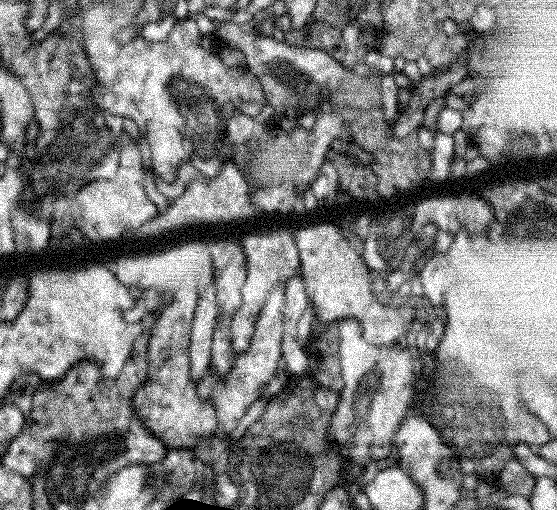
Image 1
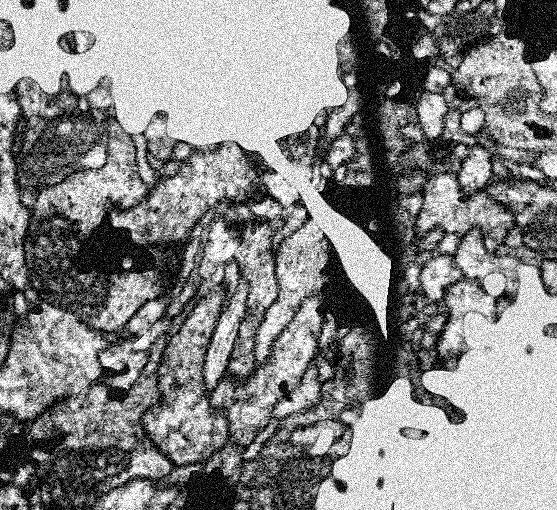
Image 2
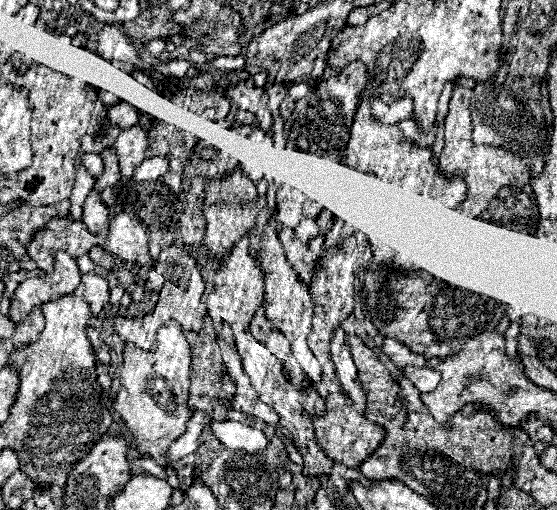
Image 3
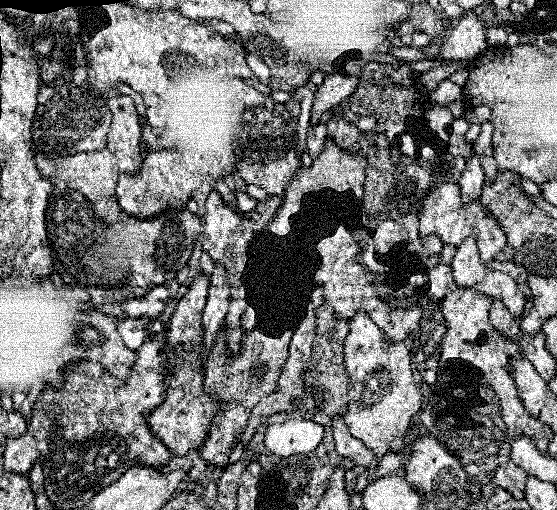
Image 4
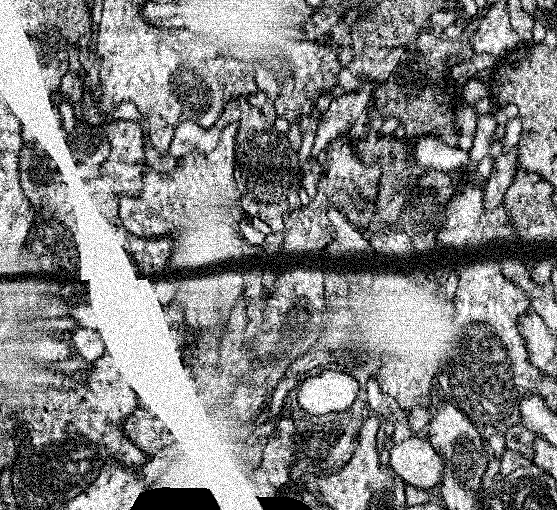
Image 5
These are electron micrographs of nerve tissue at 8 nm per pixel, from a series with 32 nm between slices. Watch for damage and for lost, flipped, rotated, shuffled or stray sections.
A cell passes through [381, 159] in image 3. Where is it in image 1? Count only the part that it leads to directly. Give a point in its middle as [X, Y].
[221, 206]

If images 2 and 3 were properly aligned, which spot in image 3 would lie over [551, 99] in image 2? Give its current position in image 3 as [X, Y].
[18, 148]

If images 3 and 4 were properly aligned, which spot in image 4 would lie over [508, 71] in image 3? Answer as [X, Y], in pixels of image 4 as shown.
[76, 83]

